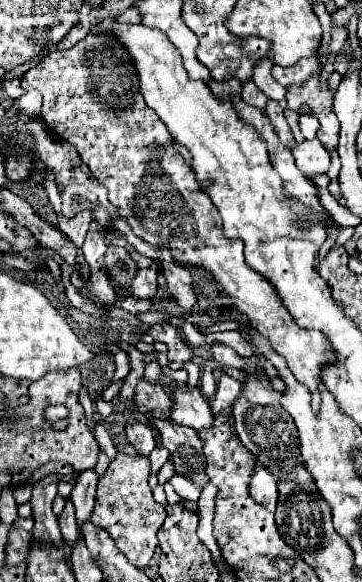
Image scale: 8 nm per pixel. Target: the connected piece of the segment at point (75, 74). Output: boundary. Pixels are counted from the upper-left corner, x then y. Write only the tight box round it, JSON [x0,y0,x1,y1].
[21,33,335,411]

